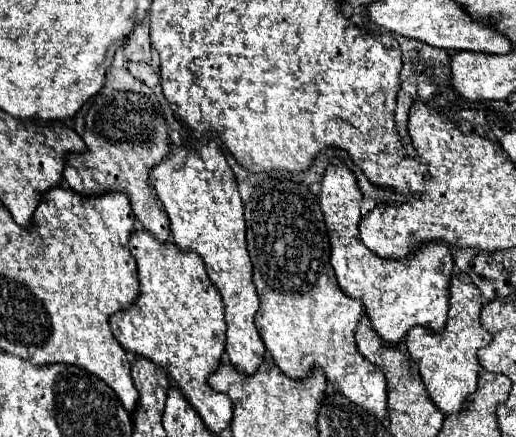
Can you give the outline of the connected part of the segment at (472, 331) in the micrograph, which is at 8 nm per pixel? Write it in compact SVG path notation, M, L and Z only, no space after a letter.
M457 272L449 282L449 318L445 328L441 332L431 332L429 328L415 326L405 336L409 356L419 368L429 398L443 414L453 414L461 410L467 396L477 390L477 374L479 374L477 350L491 342L491 334L479 322L481 308L483 298L479 288L471 282L469 274Z

